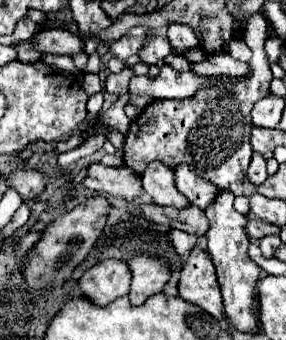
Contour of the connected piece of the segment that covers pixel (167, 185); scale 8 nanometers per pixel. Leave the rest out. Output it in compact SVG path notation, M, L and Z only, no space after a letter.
M150 162L142 174L142 186L152 196L152 202L160 206L172 206L184 210L190 202L174 186L174 170L162 162Z

